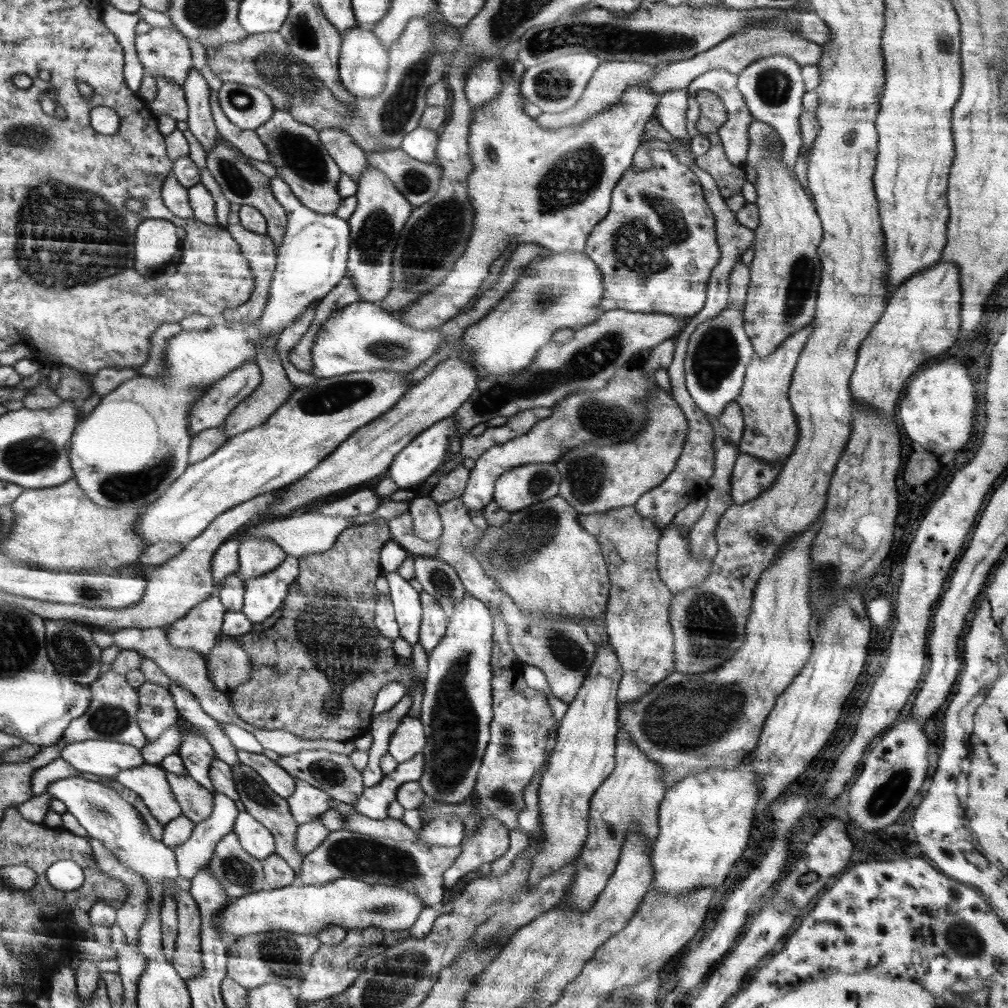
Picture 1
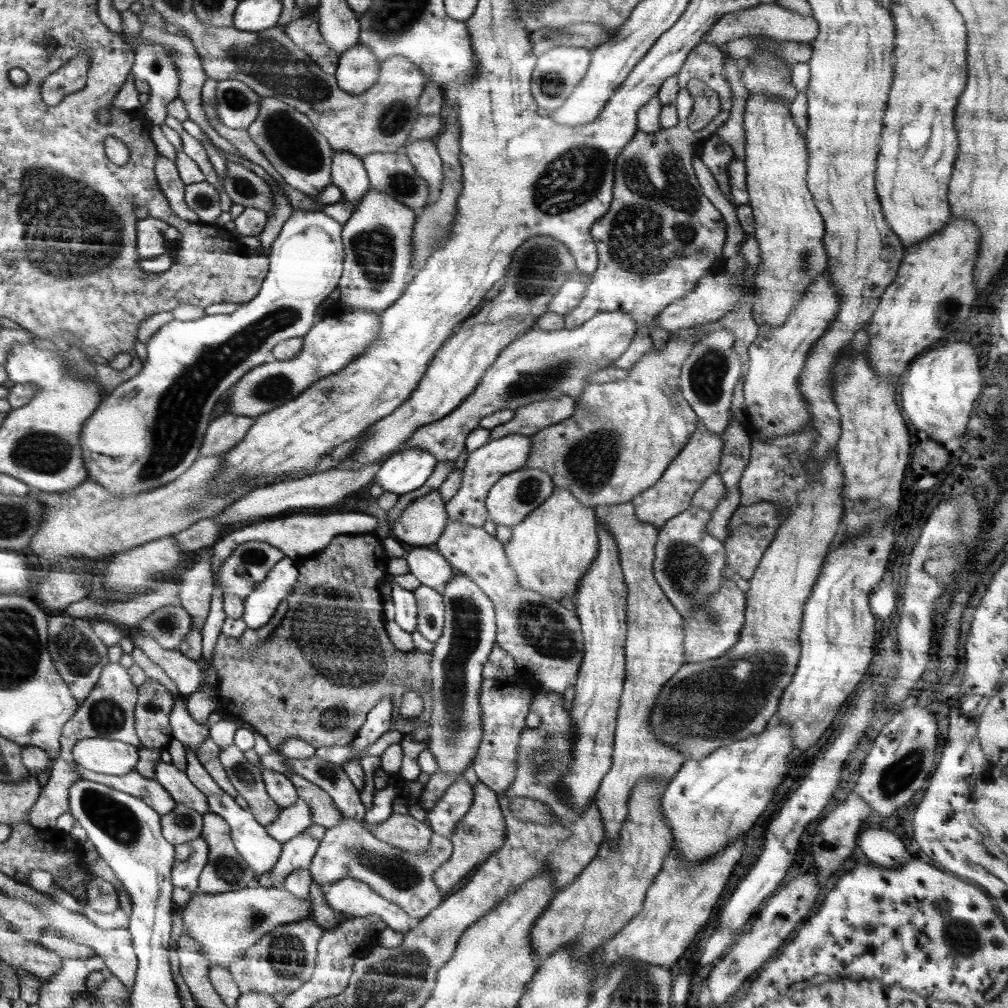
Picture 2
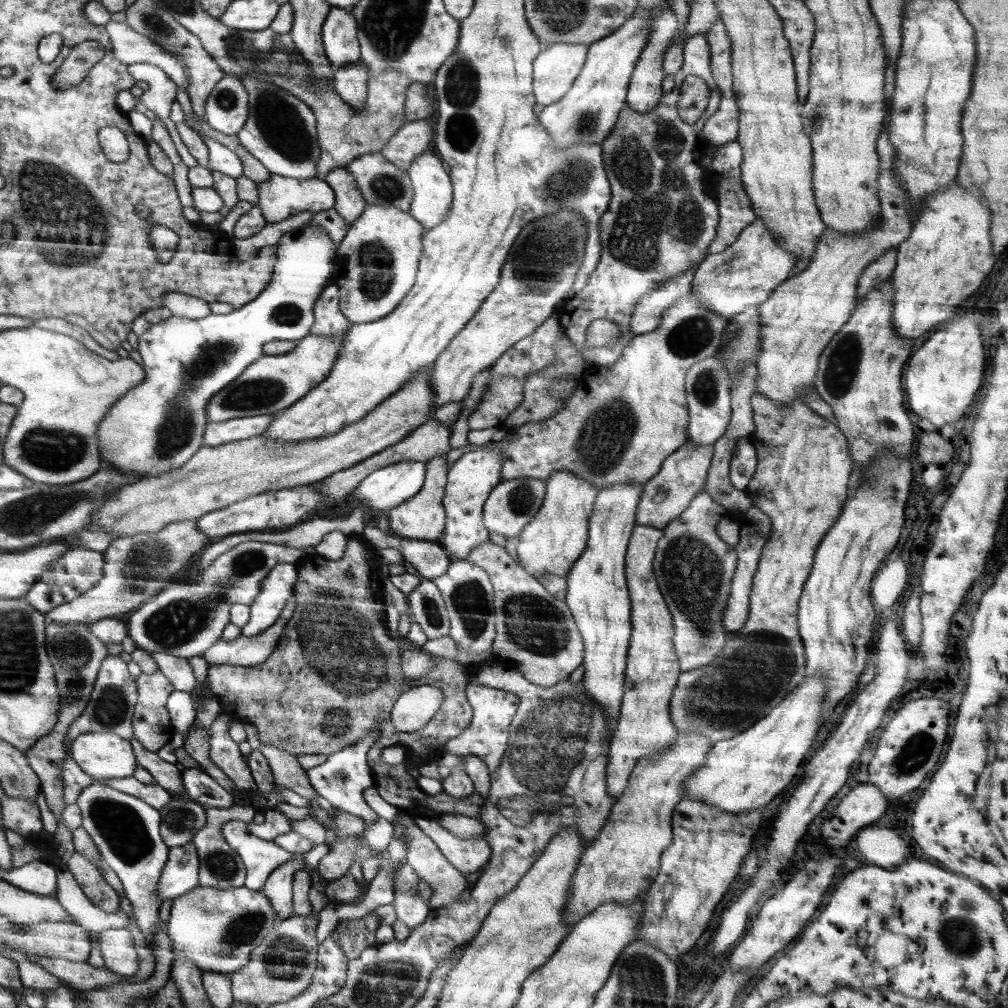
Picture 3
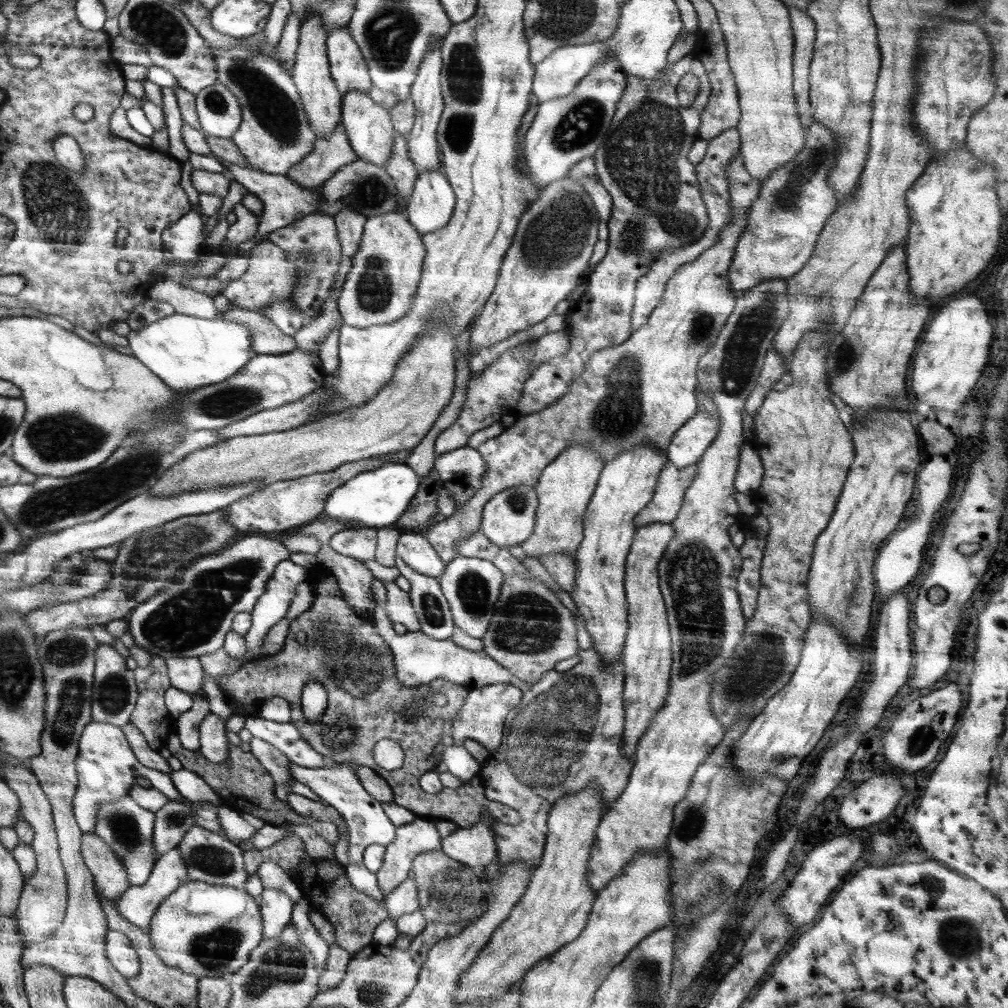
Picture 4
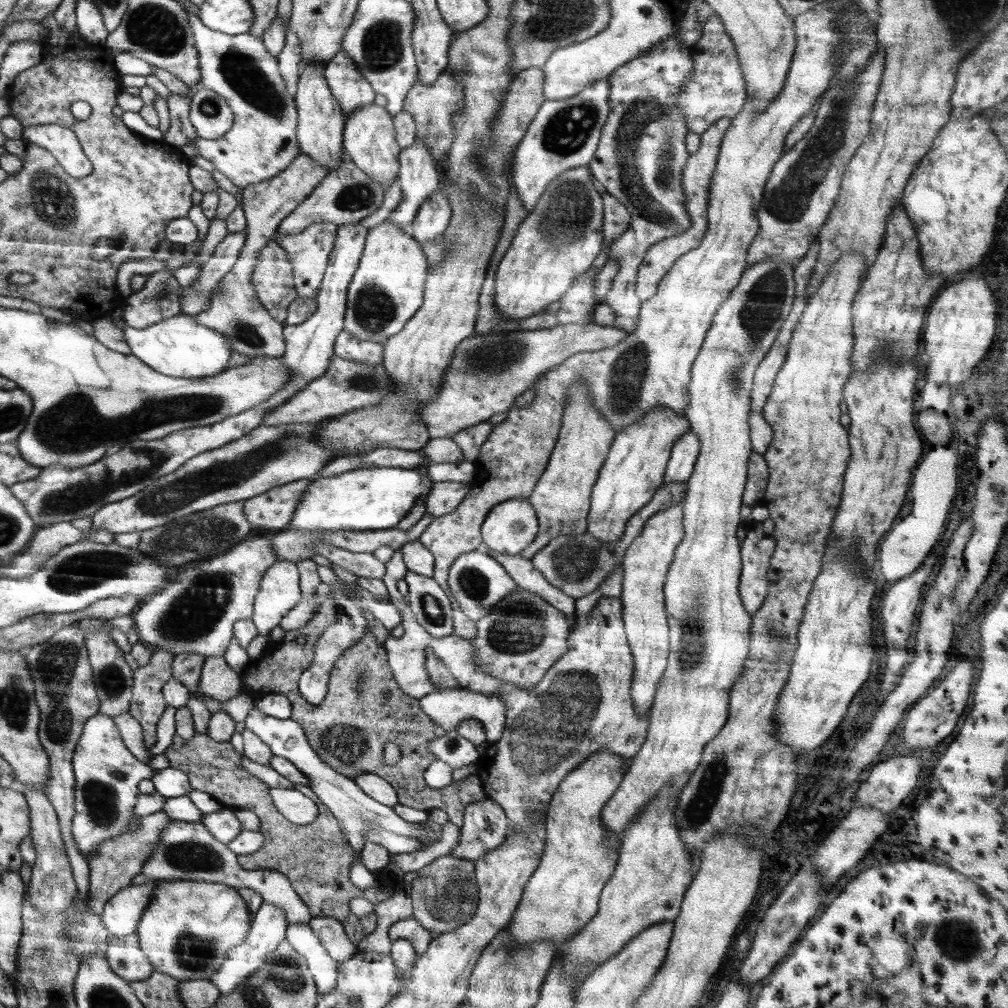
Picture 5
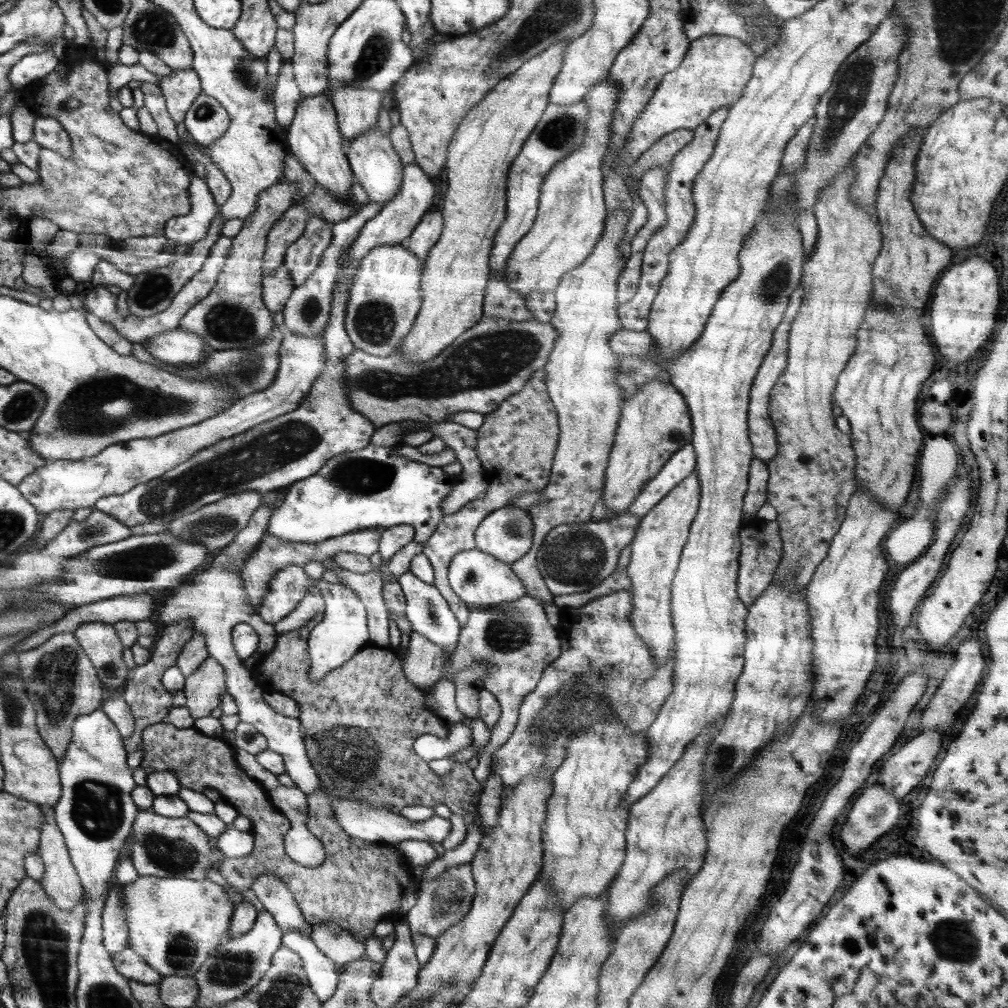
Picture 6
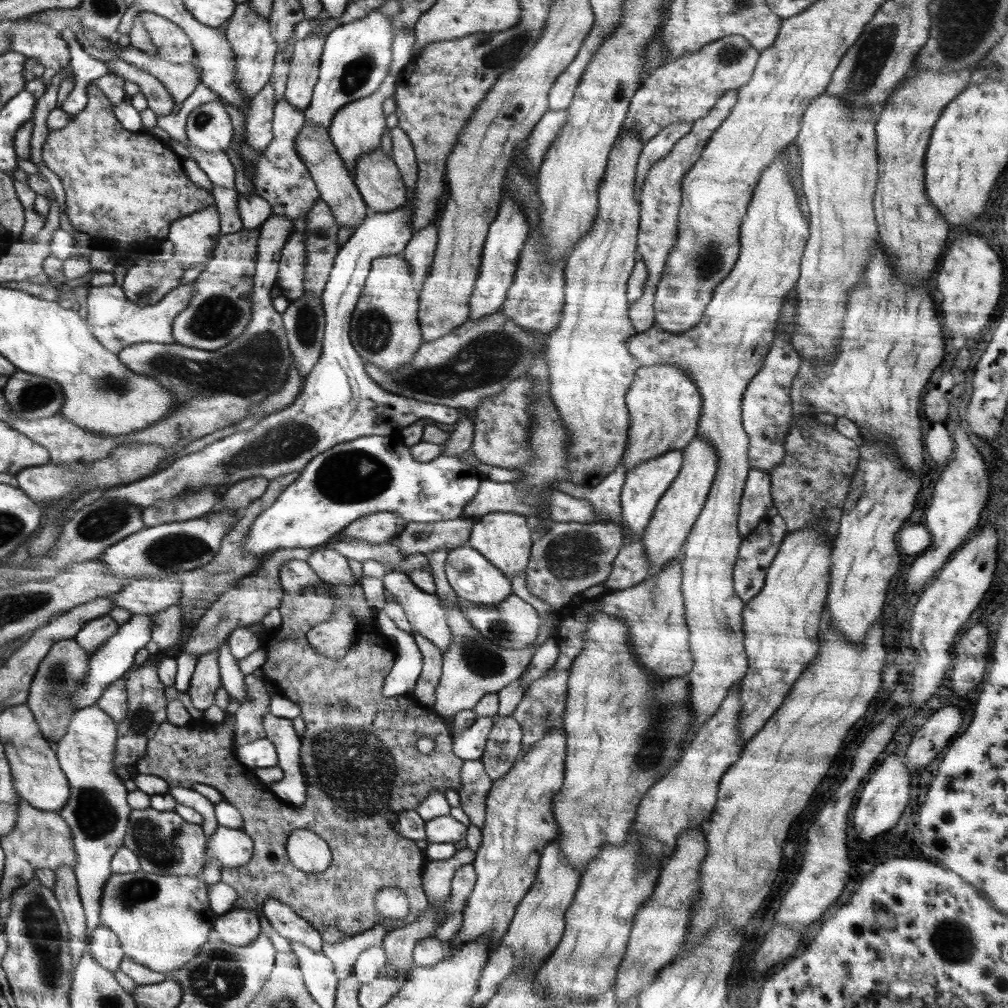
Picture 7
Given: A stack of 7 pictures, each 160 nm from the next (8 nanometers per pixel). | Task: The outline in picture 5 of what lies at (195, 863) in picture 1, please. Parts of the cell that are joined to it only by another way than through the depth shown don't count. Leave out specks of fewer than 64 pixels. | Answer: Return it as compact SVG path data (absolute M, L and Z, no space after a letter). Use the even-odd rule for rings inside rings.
M151 879L144 884L127 886L108 899L100 919L109 937L123 937L137 932L138 923L148 909L159 881L162 880Z

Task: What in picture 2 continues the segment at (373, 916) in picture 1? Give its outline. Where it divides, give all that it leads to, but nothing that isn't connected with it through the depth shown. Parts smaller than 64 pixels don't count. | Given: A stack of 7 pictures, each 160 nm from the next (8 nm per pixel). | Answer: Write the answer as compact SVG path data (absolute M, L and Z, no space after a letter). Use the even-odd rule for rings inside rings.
M346 877L325 887L325 901L328 907L348 917L378 915L388 928L407 933L413 925L408 914L397 904L380 896L361 880ZM253 884L242 890L225 893L195 892L182 911L182 922L186 931L196 942L212 965L227 966L243 954L262 936L277 926L300 922L312 915L311 896L298 898L284 888L266 888Z

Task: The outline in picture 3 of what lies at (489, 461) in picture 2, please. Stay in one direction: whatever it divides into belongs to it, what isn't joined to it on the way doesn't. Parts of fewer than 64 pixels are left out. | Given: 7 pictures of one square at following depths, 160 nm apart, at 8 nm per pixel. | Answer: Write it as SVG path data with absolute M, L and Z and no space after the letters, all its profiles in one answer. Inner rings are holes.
M476 448L463 454L448 468L445 495L442 504L445 508L445 531L440 544L446 546L453 556L460 559L467 557L471 550L481 542L490 541L489 530L484 526L484 503L489 492L501 480L501 454L496 449Z

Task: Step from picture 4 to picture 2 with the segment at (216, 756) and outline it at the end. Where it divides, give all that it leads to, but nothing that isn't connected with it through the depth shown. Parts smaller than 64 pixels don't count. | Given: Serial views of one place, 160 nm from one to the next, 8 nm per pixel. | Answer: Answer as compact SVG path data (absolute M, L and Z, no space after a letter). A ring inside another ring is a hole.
M234 744L221 749L219 762L237 793L248 802L254 818L265 827L274 822L282 807L266 792L261 771Z

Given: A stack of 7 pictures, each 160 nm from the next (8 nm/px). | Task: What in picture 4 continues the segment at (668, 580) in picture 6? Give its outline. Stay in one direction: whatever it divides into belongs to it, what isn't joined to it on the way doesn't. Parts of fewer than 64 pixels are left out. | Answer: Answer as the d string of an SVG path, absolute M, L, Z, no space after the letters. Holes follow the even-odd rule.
M656 522L635 529L633 543L626 559L625 595L628 605L628 631L624 639L623 754L631 758L638 741L650 726L651 718L665 705L670 691L672 665L671 632L667 621L665 602L659 587L658 563L670 539L675 535L671 523Z

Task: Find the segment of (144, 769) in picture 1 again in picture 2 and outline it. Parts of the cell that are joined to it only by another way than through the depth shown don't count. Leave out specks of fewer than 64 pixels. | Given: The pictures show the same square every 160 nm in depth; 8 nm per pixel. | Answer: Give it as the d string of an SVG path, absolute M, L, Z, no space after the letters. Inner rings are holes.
M76 763L74 771L78 773L78 777L93 782L102 782L105 785L115 787L116 790L124 791L128 794L135 795L136 798L143 799L148 806L153 807L163 816L168 814L176 805L171 794L155 779L144 778L138 772L132 771L122 776L114 774L103 774L102 772L93 772L82 768Z

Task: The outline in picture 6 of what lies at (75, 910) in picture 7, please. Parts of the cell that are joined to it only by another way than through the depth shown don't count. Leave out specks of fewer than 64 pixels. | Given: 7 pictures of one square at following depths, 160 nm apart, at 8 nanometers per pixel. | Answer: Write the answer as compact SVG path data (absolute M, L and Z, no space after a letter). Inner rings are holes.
M43 806L42 811L46 822L42 826L39 855L44 863L45 871L43 877L38 881L44 886L46 893L54 899L56 907L63 910L74 910L79 902L83 900L83 890L85 888L79 879L79 873L75 869L74 863L71 861L70 851L66 839L57 825L53 807Z

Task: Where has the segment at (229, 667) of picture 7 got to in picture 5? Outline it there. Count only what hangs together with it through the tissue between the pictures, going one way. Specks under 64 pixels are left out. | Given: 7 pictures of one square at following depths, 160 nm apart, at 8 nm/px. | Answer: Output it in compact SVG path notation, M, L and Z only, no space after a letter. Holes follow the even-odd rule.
M249 535L219 557L177 570L170 584L148 597L137 607L133 619L140 642L155 650L168 650L174 655L197 653L207 657L223 657L234 638L235 622L251 618L262 577L276 561L277 556L270 539ZM253 706L250 713L248 713L248 717L245 718L245 728L256 734L256 736L259 736L270 747L274 755L286 758L293 766L296 766L296 768L306 776L308 787L314 791L314 794L322 801L321 803L325 804L337 818L340 828L344 826L344 831L342 832L348 835L349 845L355 851L355 861L351 864L349 879L356 888L368 890L369 887L378 887L378 883L384 885L385 882L379 881L380 875L369 871L359 858L365 843L363 834L368 829L378 825L380 828L392 831L393 833L415 838L415 836L419 835L421 830L426 827L438 836L442 835L442 825L429 820L422 823L406 822L394 812L393 807L376 802L373 798L364 794L362 789L354 783L352 779L344 776L344 774L338 774L336 770L332 770L332 768L326 765L326 762L322 762L322 759L314 752L299 722L291 718L268 717L268 715L258 711L256 706Z

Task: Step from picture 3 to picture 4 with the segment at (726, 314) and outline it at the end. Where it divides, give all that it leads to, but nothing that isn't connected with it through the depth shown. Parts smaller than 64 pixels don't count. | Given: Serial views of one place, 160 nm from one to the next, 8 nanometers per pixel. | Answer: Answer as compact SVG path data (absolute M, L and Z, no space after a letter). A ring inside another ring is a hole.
M813 122L805 129L805 144L796 158L782 164L782 167L772 171L770 177L764 180L758 198L752 202L748 214L748 227L739 236L734 256L728 271L728 281L735 298L742 298L748 289L770 279L784 279L796 274L813 255L816 241L828 218L835 212L837 200L834 189L828 185L828 178L836 166L838 144L835 134L823 124Z

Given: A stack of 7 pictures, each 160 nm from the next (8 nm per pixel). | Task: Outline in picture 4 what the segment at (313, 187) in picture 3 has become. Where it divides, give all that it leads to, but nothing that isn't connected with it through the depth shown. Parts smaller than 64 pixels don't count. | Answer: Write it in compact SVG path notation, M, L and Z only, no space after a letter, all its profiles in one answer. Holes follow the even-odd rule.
M214 156L214 158L222 162L222 166L226 168L230 179L242 184L248 192L256 195L263 202L264 214L262 214L262 218L258 222L256 234L250 240L236 246L237 253L240 255L249 257L252 247L258 244L257 241L261 236L289 226L291 223L313 214L321 203L320 194L318 194L319 190L304 190L302 186L296 186L296 182L286 178L286 175L264 174L264 172L258 172L254 169L240 167L220 157Z

